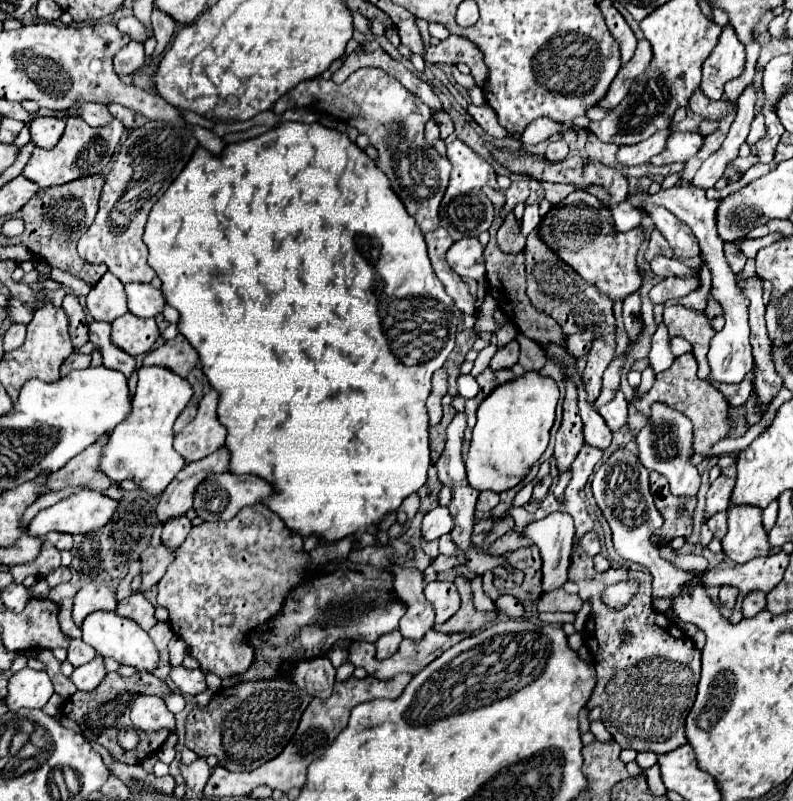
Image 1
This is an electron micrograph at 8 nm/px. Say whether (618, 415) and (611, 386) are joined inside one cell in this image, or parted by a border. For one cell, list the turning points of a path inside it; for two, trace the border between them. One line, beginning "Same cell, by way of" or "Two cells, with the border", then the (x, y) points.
Two cells, with the border (599, 411), (603, 406), (606, 406), (606, 403), (612, 402), (613, 398), (616, 398), (616, 395), (620, 392)

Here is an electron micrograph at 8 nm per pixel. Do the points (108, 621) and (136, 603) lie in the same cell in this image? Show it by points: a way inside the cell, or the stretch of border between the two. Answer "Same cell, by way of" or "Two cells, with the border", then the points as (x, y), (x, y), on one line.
Two cells, with the border (116, 611), (116, 613), (119, 616), (130, 618), (132, 621), (137, 622), (137, 624), (139, 624), (139, 626), (141, 626), (143, 630), (148, 631)

